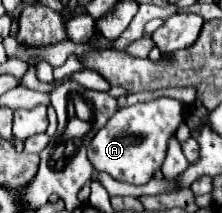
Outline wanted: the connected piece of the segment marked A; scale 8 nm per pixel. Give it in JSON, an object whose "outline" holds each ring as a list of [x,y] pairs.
{"outline":[[[158,98],[146,104],[136,104],[116,112],[108,124],[94,136],[88,148],[88,158],[92,166],[100,172],[108,172],[118,182],[146,184],[156,170],[160,170],[166,156],[166,144],[176,132],[178,124],[184,122],[186,104],[172,98]]]}

